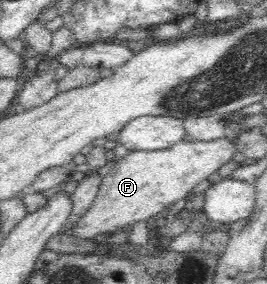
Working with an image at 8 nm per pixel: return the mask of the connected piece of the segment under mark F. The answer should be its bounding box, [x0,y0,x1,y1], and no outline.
[72,137,236,240]

